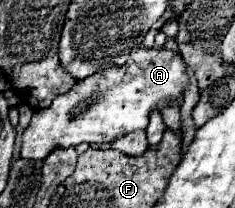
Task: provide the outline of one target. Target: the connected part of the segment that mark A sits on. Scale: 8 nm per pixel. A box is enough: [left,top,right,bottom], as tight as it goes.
[20,48,188,160]

